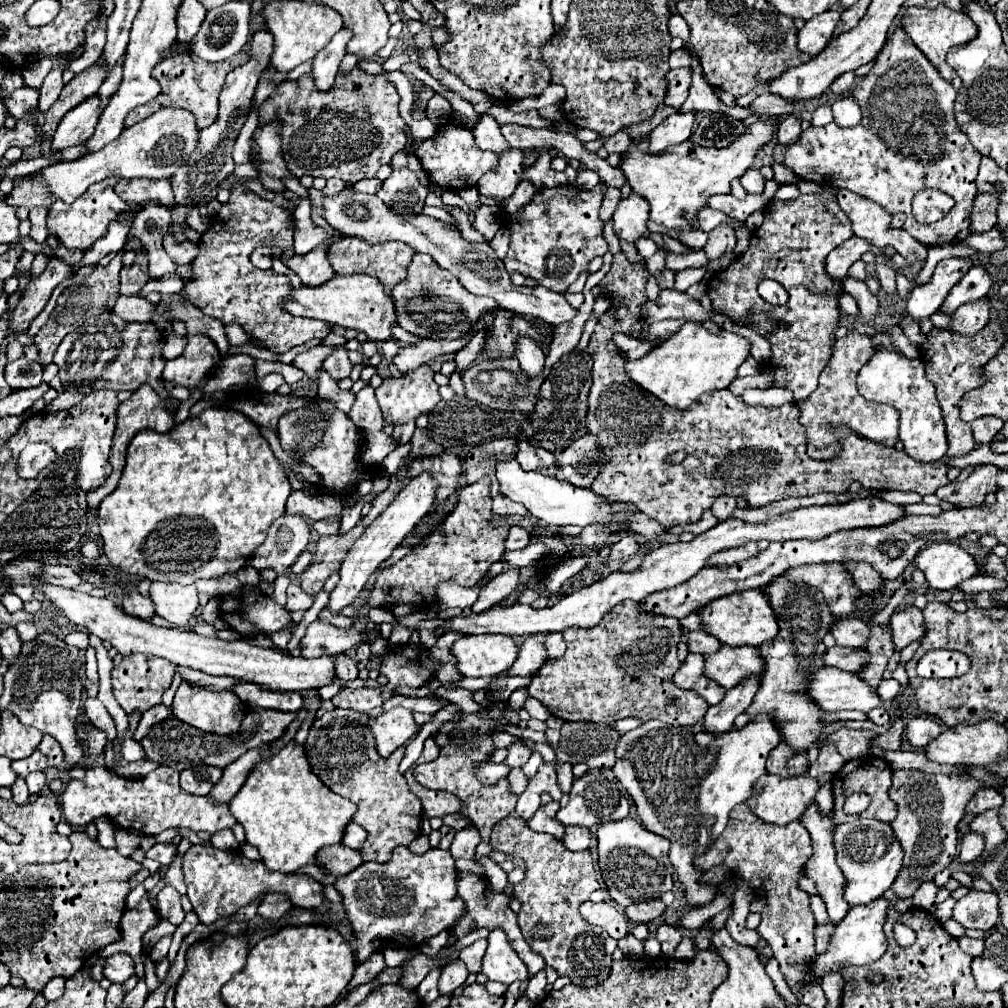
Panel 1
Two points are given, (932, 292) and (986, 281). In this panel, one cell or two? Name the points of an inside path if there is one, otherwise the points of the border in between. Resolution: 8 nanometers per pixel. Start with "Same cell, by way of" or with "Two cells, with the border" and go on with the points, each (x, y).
Two cells, with the border (941, 309), (944, 300), (949, 296), (950, 290), (966, 276), (968, 270), (973, 265)

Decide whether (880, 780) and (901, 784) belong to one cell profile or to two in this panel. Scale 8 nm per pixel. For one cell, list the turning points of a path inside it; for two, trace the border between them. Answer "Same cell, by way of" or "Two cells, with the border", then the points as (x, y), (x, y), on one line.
Two cells, with the border (891, 823), (897, 818), (898, 815), (896, 803), (890, 798), (889, 795), (889, 789), (892, 785), (892, 770)

